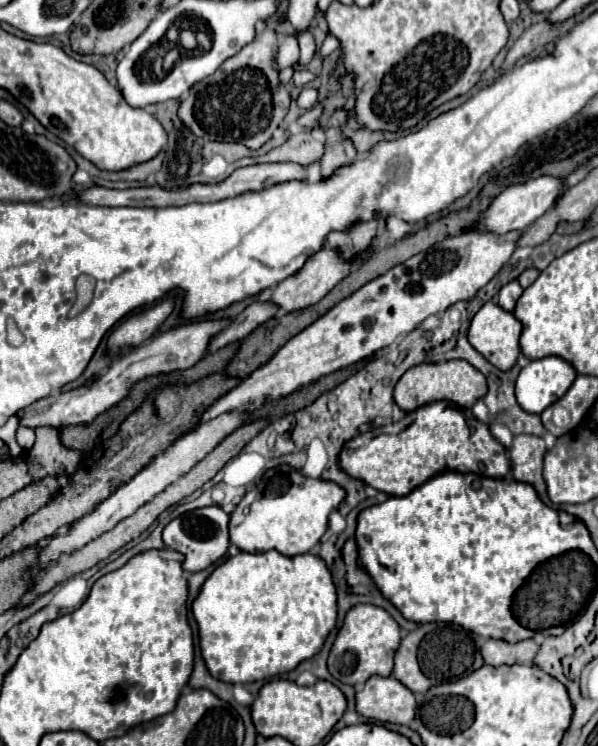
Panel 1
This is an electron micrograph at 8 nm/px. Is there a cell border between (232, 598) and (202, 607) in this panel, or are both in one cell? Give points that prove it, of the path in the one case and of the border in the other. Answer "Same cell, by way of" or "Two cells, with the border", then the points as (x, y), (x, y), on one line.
Same cell, by way of (217, 605)

